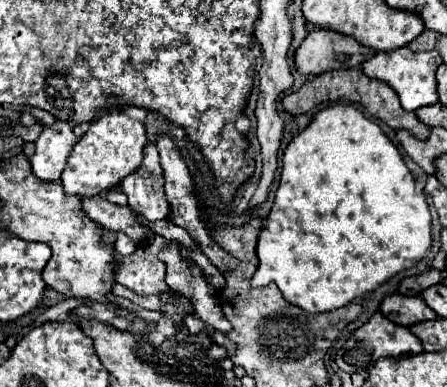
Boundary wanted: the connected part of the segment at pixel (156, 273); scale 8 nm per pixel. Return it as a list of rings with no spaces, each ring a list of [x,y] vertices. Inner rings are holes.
[[[161,235],[153,237],[153,243],[143,251],[135,251],[129,257],[115,257],[115,281],[135,291],[137,295],[161,295],[169,287],[165,283],[167,265],[159,259],[161,247],[177,247],[183,259],[191,259],[191,249],[183,247],[177,241],[167,241]]]

